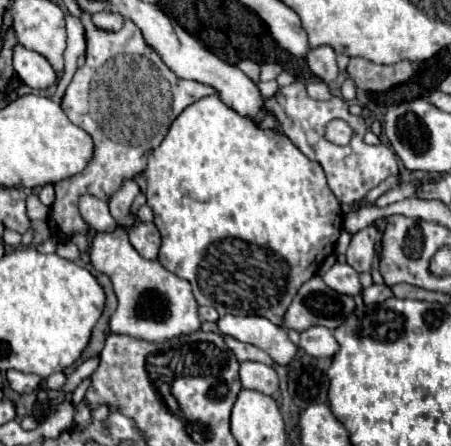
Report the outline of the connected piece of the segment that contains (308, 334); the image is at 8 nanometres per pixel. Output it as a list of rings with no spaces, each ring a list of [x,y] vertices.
[[[314,325],[300,333],[300,347],[312,357],[332,357],[338,351],[338,343],[330,329]]]

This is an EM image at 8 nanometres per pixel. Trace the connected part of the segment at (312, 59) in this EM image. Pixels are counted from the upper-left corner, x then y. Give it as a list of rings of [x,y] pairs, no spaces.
[[[320,45],[310,49],[308,57],[308,67],[310,71],[320,77],[324,83],[332,83],[338,77],[338,67],[336,67],[336,53],[330,49],[330,45]]]

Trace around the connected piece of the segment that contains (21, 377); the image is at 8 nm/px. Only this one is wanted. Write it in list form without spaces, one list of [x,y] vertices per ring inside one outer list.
[[[10,369],[6,373],[6,377],[8,377],[10,389],[14,389],[16,393],[32,393],[32,391],[38,391],[40,381],[42,381],[38,375],[20,373],[20,371],[14,371],[14,369]]]

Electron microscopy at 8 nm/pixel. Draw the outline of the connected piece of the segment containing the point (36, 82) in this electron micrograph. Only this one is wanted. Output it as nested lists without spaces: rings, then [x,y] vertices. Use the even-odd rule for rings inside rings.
[[[20,43],[14,47],[12,65],[16,75],[32,89],[46,89],[56,83],[56,73],[50,63],[40,53],[30,51]]]

